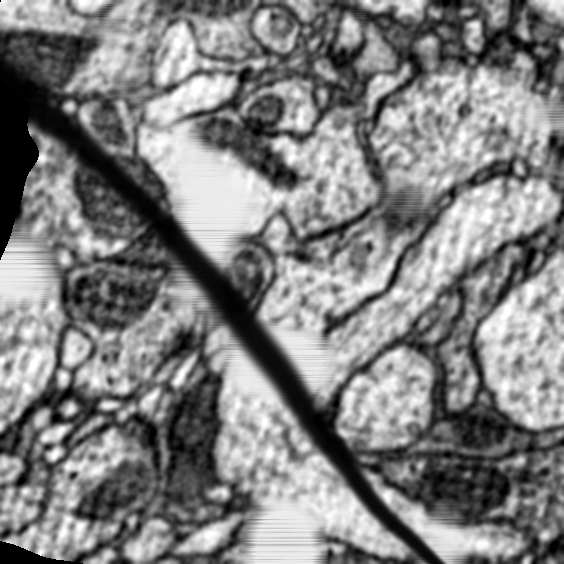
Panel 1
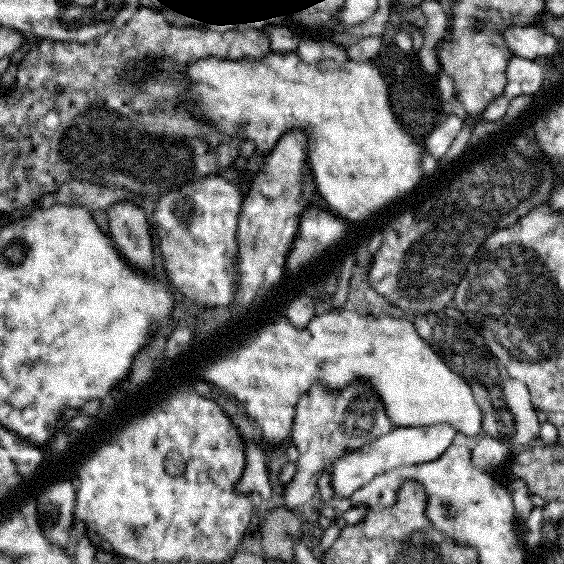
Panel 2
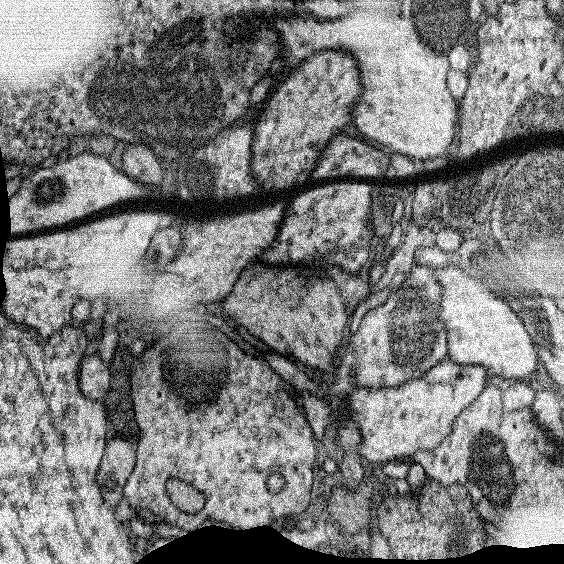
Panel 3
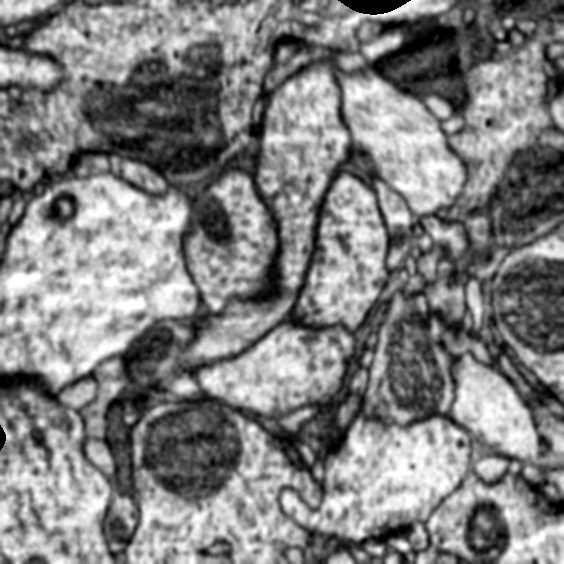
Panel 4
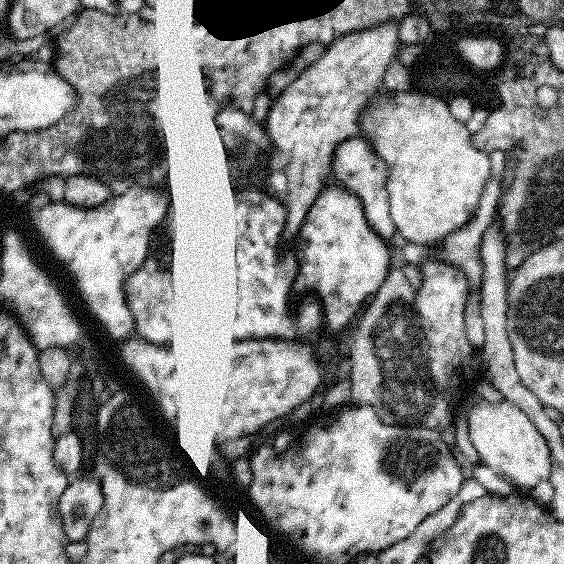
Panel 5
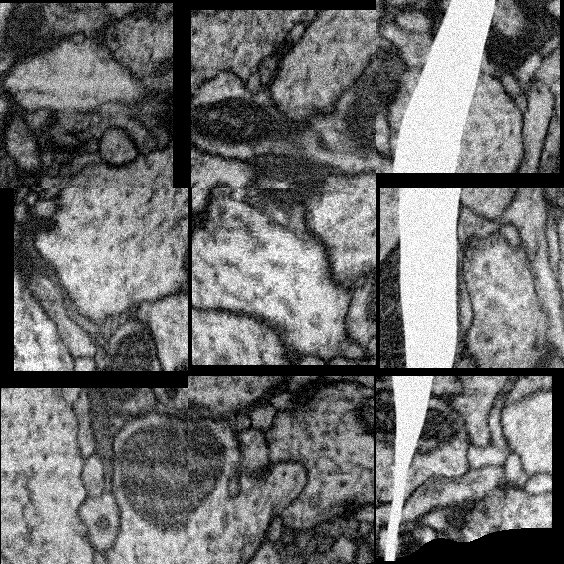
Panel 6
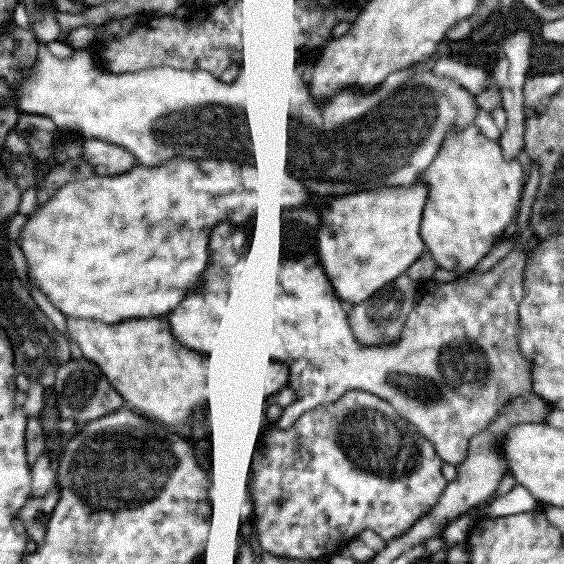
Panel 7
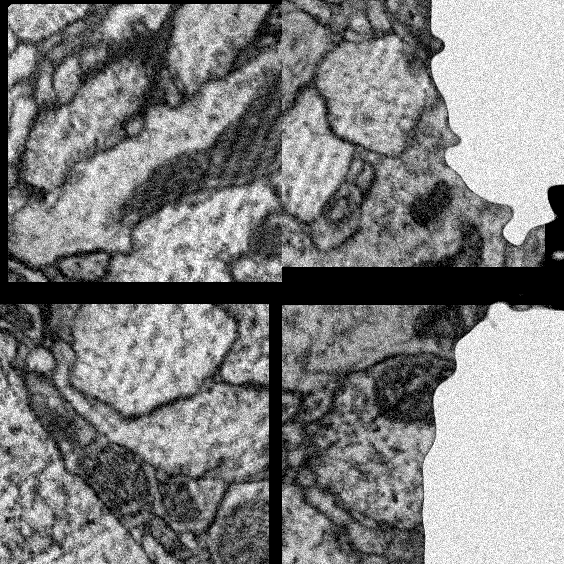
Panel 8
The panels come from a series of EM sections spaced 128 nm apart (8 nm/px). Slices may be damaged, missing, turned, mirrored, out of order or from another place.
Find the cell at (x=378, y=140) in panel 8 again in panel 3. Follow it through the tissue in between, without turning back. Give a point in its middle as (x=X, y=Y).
(x=407, y=106)

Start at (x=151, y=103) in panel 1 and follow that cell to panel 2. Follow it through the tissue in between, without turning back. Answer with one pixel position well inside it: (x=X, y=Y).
(x=407, y=446)

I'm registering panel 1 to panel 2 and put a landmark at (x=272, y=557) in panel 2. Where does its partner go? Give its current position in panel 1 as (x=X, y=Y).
(x=375, y=9)

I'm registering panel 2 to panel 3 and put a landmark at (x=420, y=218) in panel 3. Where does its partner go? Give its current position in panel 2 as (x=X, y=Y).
(x=375, y=281)

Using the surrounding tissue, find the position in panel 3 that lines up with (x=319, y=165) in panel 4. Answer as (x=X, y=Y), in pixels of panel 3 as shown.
(x=333, y=124)

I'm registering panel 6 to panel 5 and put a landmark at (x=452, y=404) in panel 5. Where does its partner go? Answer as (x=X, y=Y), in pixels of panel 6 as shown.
(x=482, y=380)

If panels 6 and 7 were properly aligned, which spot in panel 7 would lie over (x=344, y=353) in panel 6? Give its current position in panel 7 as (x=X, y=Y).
(x=346, y=377)

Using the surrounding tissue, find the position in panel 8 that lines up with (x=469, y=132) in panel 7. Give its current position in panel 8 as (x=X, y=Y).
(x=315, y=51)

